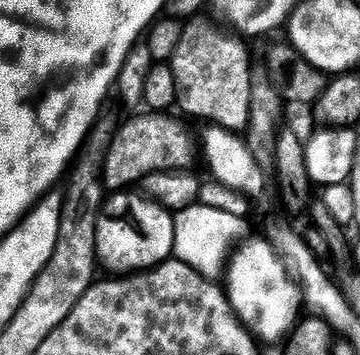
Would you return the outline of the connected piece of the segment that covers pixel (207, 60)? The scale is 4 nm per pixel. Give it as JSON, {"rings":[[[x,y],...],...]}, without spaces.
{"rings":[[[201,19],[185,24],[183,42],[179,42],[179,50],[175,50],[171,61],[177,92],[176,107],[181,107],[197,120],[210,120],[207,121],[210,125],[244,133],[249,126],[251,90],[255,79],[255,74],[249,70],[246,41],[232,31],[224,32]]]}

